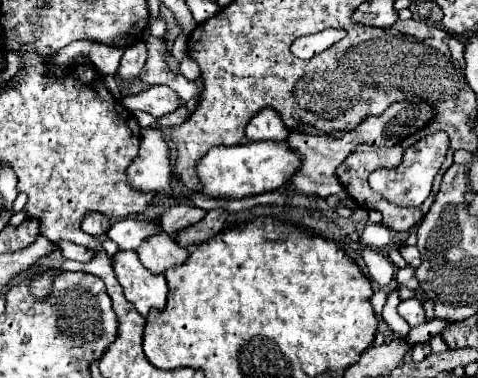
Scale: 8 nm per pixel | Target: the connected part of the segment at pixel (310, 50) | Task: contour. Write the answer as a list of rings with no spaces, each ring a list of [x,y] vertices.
[[[326,28],[318,34],[310,34],[310,36],[302,36],[298,38],[290,50],[294,56],[298,58],[312,58],[316,56],[318,52],[324,52],[328,50],[332,44],[336,44],[338,40],[344,38],[344,30],[336,30],[336,28]]]

